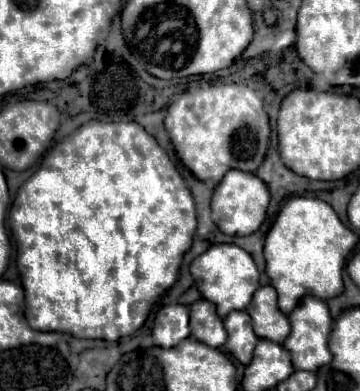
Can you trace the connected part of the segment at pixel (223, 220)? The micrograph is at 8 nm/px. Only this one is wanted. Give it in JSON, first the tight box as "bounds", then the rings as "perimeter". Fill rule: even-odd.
{"bounds":[212,171,270,235],"perimeter":[[[228,171],[212,195],[212,219],[226,235],[252,235],[260,229],[268,203],[270,193],[260,177],[246,171]]]}

